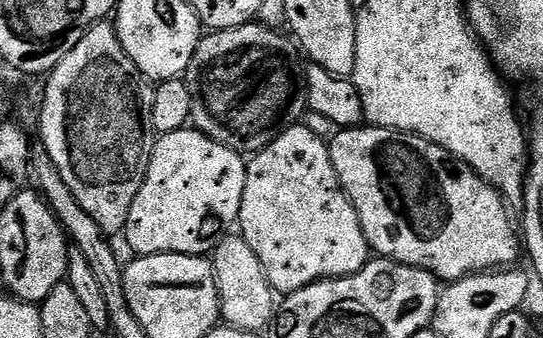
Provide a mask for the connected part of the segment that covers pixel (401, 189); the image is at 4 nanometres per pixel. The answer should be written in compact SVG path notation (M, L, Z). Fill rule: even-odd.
M377 127L338 129L328 144L338 182L347 199L354 204L366 241L379 258L427 269L442 283L458 281L472 273L510 267L517 262L514 260L518 257L518 249L520 253L520 237L515 222L513 225L506 214L506 202L490 184L481 181L472 167L444 151L444 147L415 133Z

